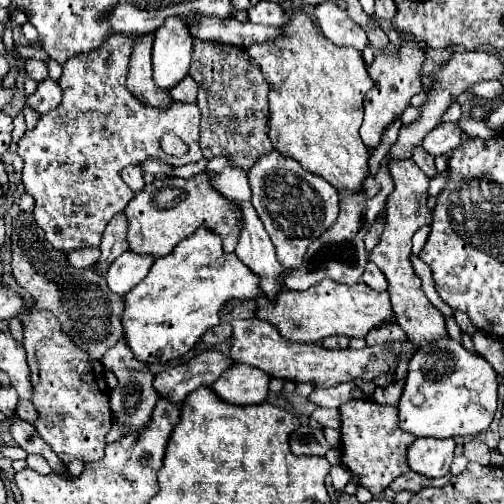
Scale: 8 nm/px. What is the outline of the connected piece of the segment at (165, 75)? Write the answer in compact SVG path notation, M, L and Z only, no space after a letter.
M168 17L154 31L152 45L152 63L154 63L154 81L158 87L170 91L180 83L190 69L192 59L192 35L188 25L180 17Z

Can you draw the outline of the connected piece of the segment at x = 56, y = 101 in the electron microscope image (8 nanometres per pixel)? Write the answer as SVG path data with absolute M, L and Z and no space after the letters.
M48 77L42 83L38 83L36 93L32 93L26 99L26 109L32 109L32 111L44 115L44 113L56 109L60 105L60 99L62 99L60 85Z

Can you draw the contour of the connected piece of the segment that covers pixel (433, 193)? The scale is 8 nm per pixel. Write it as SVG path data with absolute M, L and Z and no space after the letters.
M448 170L432 178L429 183L428 197L436 197L449 181Z

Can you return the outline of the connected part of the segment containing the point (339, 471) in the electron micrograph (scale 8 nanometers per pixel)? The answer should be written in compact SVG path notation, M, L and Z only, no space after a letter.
M334 465L330 469L330 479L332 479L334 489L344 489L346 483L350 481L350 471L344 469L344 465Z

